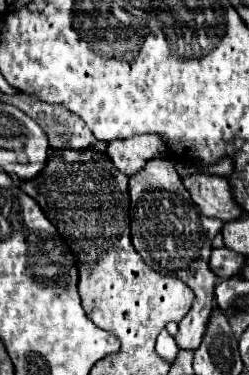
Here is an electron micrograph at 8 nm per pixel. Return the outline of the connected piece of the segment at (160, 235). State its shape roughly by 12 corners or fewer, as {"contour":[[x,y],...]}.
{"contour":[[165,160],[131,176],[131,238],[145,264],[195,292],[179,348],[199,348],[223,222],[205,218]]}

